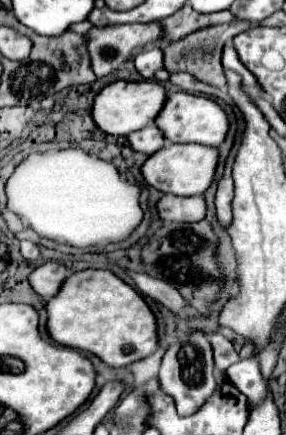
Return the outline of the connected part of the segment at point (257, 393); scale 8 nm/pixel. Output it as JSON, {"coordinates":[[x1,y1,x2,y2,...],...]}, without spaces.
{"coordinates":[[244,343,240,361,228,369,228,377,238,387,238,391,246,395,248,411,258,407,266,399,268,385,260,373,260,365,258,359,254,359,254,347,250,347,250,343]]}

